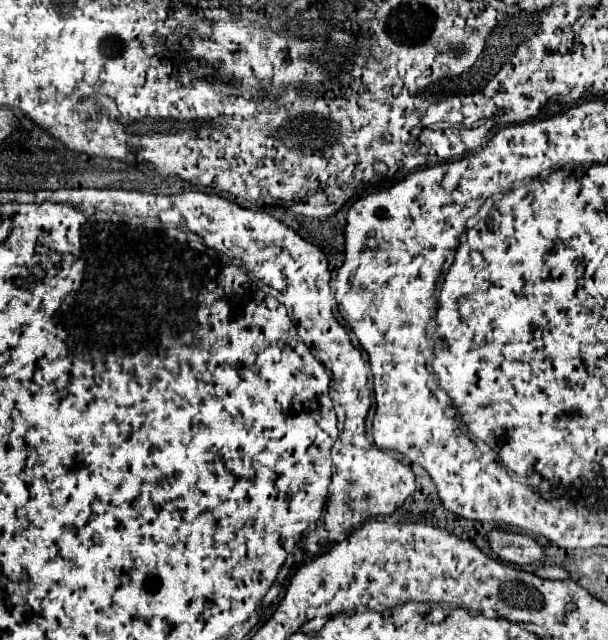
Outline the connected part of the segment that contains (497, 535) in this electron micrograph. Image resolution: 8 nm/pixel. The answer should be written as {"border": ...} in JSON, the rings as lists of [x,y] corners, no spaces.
{"border":[[[493,530],[489,534],[489,544],[493,552],[511,564],[539,564],[545,558],[543,548],[527,534],[511,534],[503,530]]]}

